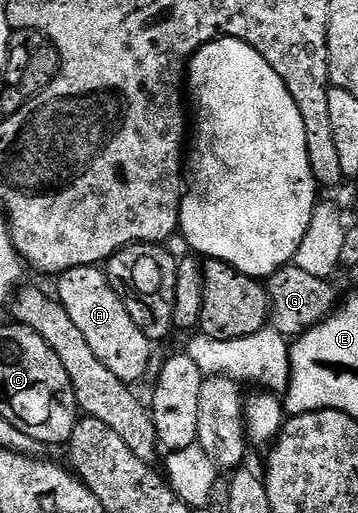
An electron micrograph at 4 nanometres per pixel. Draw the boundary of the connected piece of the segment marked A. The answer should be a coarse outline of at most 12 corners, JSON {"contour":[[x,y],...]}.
{"contour":[[105,271],[61,273],[56,298],[92,354],[125,384],[150,368],[152,341]]}

